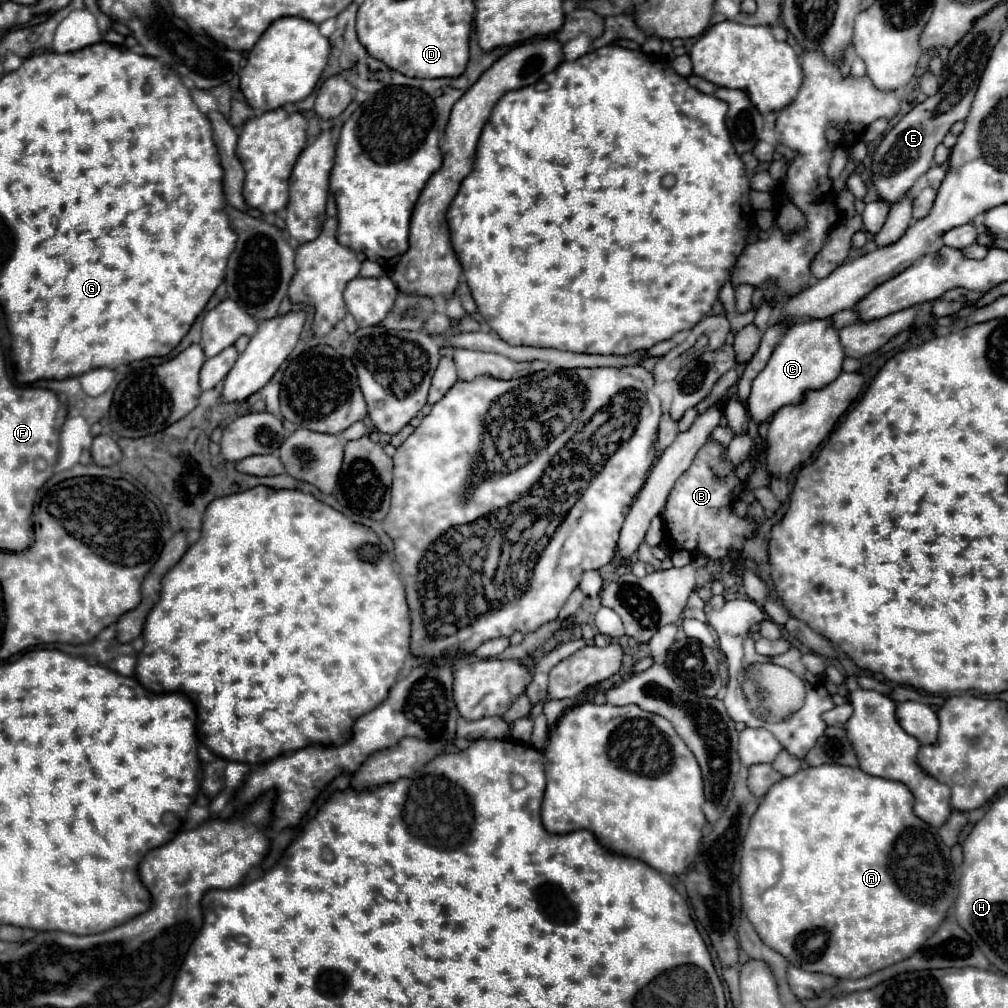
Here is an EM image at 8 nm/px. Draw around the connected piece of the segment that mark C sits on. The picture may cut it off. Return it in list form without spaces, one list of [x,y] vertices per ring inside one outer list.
[[[803,319],[791,323],[765,369],[753,379],[751,395],[747,399],[751,417],[757,423],[765,423],[771,419],[771,411],[775,411],[775,407],[783,407],[783,403],[795,403],[795,399],[799,399],[799,395],[811,387],[823,387],[823,383],[831,383],[831,379],[841,373],[843,357],[839,331],[833,327],[831,319]]]

